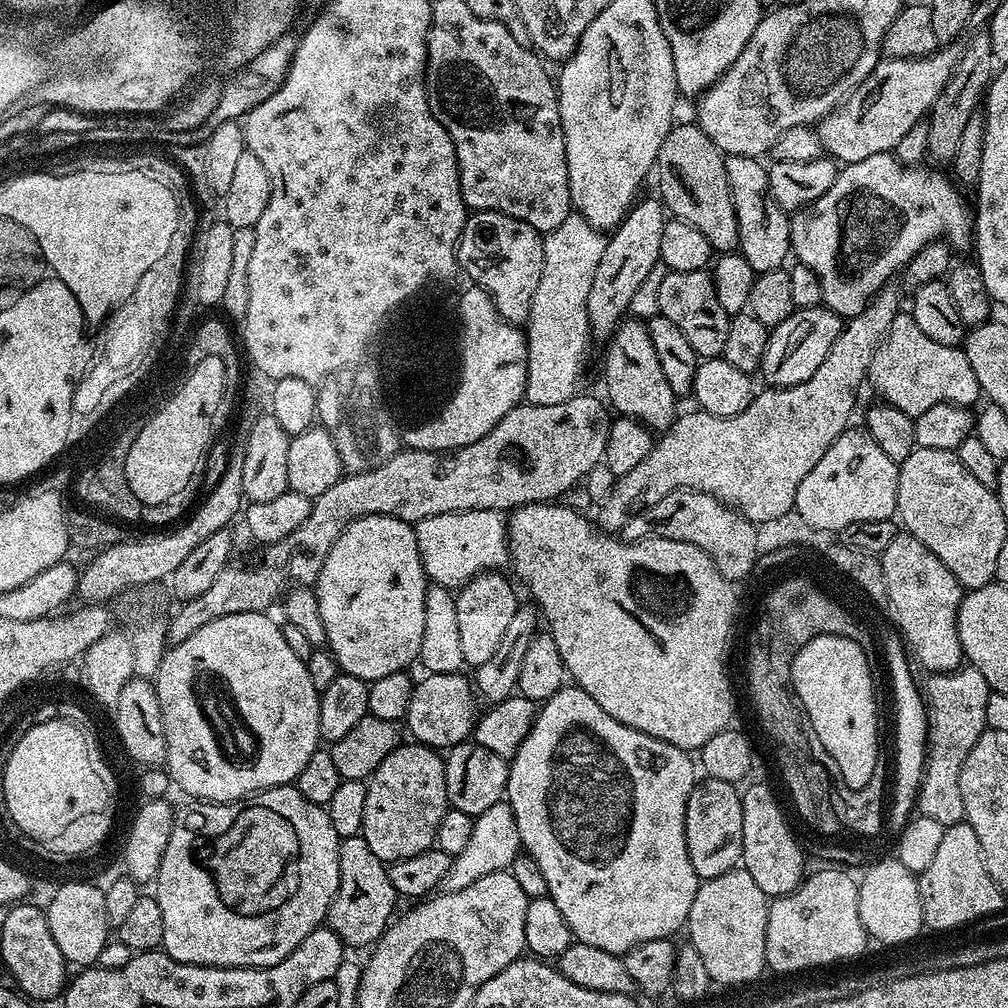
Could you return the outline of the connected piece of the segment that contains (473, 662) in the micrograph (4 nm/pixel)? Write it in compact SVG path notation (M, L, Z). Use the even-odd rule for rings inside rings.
M499 571L481 572L473 580L465 584L455 593L458 610L458 634L462 637L462 658L465 665L477 666L489 661L501 645L506 626L510 626L510 618L514 618L518 607L516 592L507 578Z

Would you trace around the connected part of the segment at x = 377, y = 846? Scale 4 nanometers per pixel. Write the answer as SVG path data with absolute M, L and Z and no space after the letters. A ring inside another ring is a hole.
M404 742L395 748L367 781L366 811L362 814L361 833L385 862L414 858L436 843L438 822L450 807L446 794L444 761L437 749L419 742Z

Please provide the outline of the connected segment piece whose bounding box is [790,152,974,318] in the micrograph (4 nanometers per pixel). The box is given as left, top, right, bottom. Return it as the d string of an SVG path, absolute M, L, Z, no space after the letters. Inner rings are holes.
M883 152L882 154L870 154L870 158L862 158L862 162L854 162L853 164L843 165L837 171L834 186L830 186L830 190L826 190L826 194L822 194L822 198L807 208L801 208L791 217L790 220L790 238L792 239L791 255L797 261L806 266L810 266L810 270L814 270L814 274L818 274L818 282L822 282L822 304L823 307L830 309L841 318L851 318L861 312L861 310L876 297L878 290L885 287L889 283L888 280L892 275L899 273L914 258L914 254L918 254L918 250L922 250L922 246L931 244L933 240L943 238L953 249L964 248L973 243L974 240L974 212L968 204L963 200L961 189L947 175L943 176L940 172L927 172L924 166L909 166L901 164L892 152Z

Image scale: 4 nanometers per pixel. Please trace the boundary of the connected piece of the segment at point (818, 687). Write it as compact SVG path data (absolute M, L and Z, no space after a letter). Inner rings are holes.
M818 636L806 642L806 644L798 650L796 656L792 659L792 665L790 667L790 687L802 702L802 706L814 726L814 734L818 734L819 739L824 739L824 744L832 747L832 758L834 758L834 760L840 760L840 771L848 775L848 783L851 784L864 784L865 778L870 778L875 781L878 776L876 773L876 735L878 735L878 729L872 725L872 697L876 695L876 692L866 694L866 666L870 662L870 656L864 653L862 645L863 643L861 643L860 640L851 640L846 637Z

